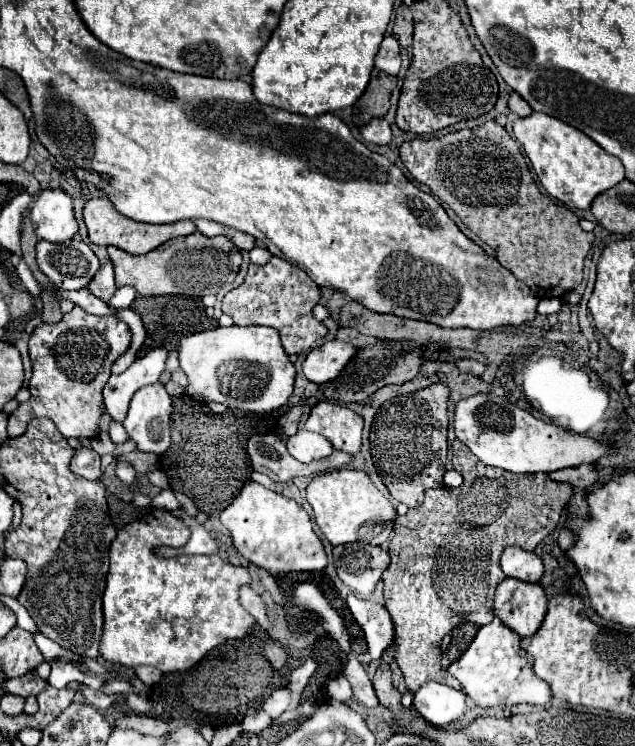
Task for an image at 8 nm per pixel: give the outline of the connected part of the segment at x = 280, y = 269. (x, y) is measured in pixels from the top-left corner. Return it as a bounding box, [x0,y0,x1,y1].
[221,257,327,355]

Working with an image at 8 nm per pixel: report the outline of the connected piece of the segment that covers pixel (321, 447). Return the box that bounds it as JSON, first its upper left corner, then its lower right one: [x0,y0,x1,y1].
[287,429,333,463]

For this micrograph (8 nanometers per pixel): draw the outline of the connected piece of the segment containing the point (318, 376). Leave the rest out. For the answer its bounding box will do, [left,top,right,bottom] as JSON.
[303,341,357,383]

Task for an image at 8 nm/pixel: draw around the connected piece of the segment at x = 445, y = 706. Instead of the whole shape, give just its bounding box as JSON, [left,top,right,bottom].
[413,683,467,727]

